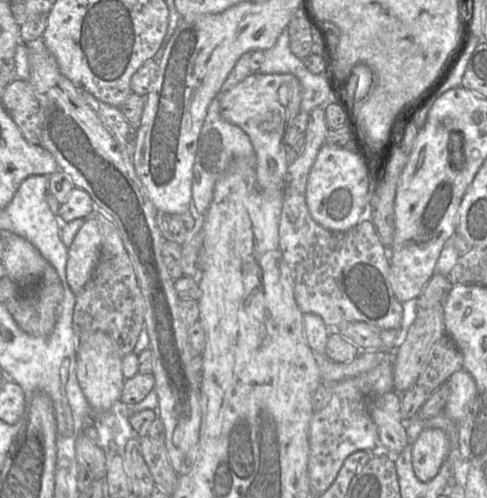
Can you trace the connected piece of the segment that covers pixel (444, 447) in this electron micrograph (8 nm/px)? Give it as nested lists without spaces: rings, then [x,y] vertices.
[[[423,429],[411,445],[412,467],[416,477],[428,482],[438,473],[450,450],[447,435],[441,429]]]

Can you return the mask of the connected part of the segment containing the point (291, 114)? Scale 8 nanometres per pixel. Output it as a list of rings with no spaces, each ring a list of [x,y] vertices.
[[[253,73],[232,89],[218,96],[221,116],[231,124],[244,130],[254,147],[256,154],[257,185],[264,195],[283,195],[284,181],[288,164],[286,161],[287,145],[283,141],[286,129],[301,112],[301,84],[292,74]]]

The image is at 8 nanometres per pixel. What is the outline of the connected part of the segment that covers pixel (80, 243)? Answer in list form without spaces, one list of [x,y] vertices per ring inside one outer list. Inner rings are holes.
[[[96,218],[87,219],[68,248],[67,281],[77,295],[90,280],[99,259],[101,231]]]

